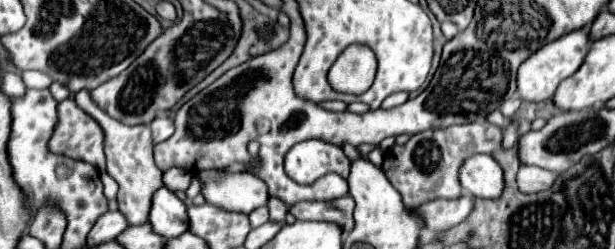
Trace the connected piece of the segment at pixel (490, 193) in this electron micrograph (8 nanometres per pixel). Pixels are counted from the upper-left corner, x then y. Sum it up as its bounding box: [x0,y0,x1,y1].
[460,155,504,199]

